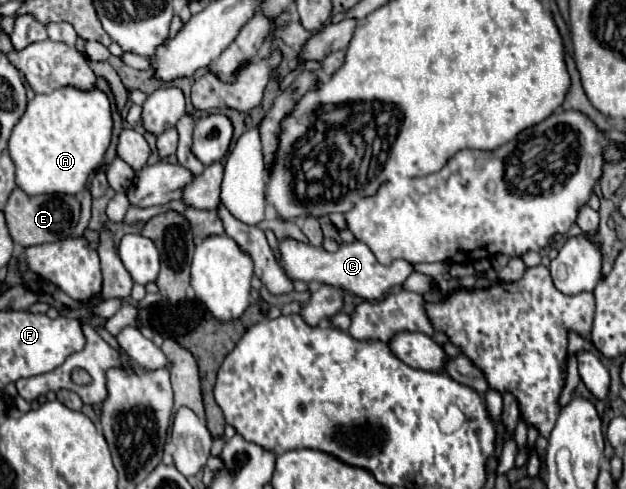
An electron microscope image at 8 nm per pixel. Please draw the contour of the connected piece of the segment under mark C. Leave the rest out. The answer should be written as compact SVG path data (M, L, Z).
M283 238L279 242L281 250L281 266L287 272L289 278L301 280L301 282L323 282L331 286L341 286L347 292L357 294L363 300L379 300L383 294L393 288L401 286L407 276L413 272L413 264L407 260L395 260L391 266L383 266L377 262L375 254L369 250L367 244L363 242L353 242L353 244L341 244L337 252L325 252L323 248L315 248L311 244L301 244L291 238Z

